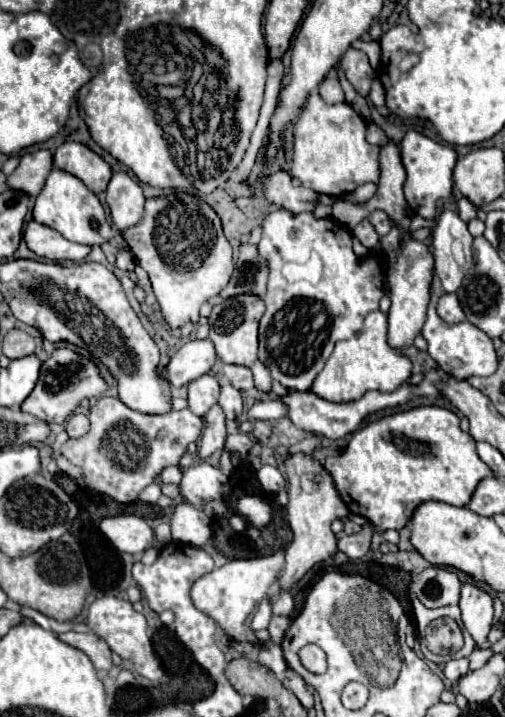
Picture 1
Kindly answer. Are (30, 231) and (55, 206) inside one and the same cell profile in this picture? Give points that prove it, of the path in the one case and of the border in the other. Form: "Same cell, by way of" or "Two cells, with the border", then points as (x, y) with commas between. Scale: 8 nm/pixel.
Two cells, with the border (34, 219), (35, 222), (40, 222), (54, 228), (67, 240), (86, 244), (94, 249)

